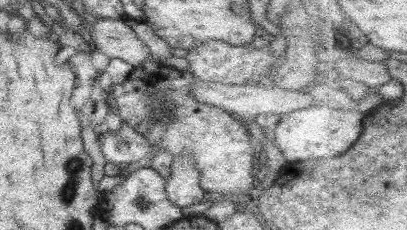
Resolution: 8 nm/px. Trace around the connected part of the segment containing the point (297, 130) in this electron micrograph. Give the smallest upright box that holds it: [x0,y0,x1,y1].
[270,107,366,163]

